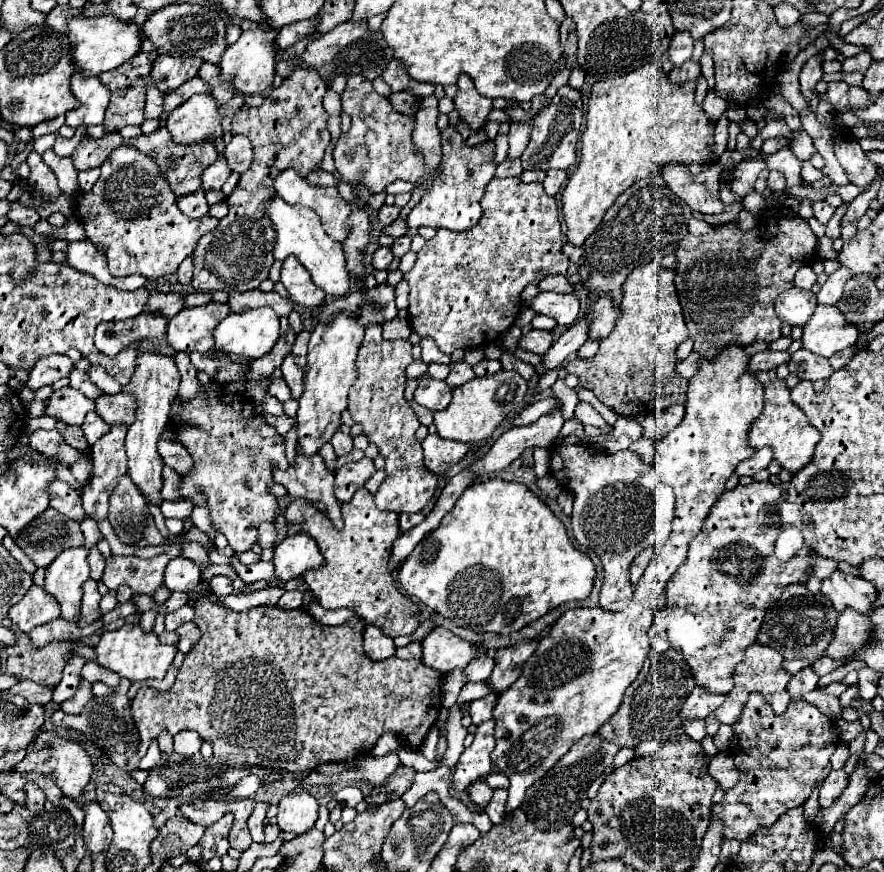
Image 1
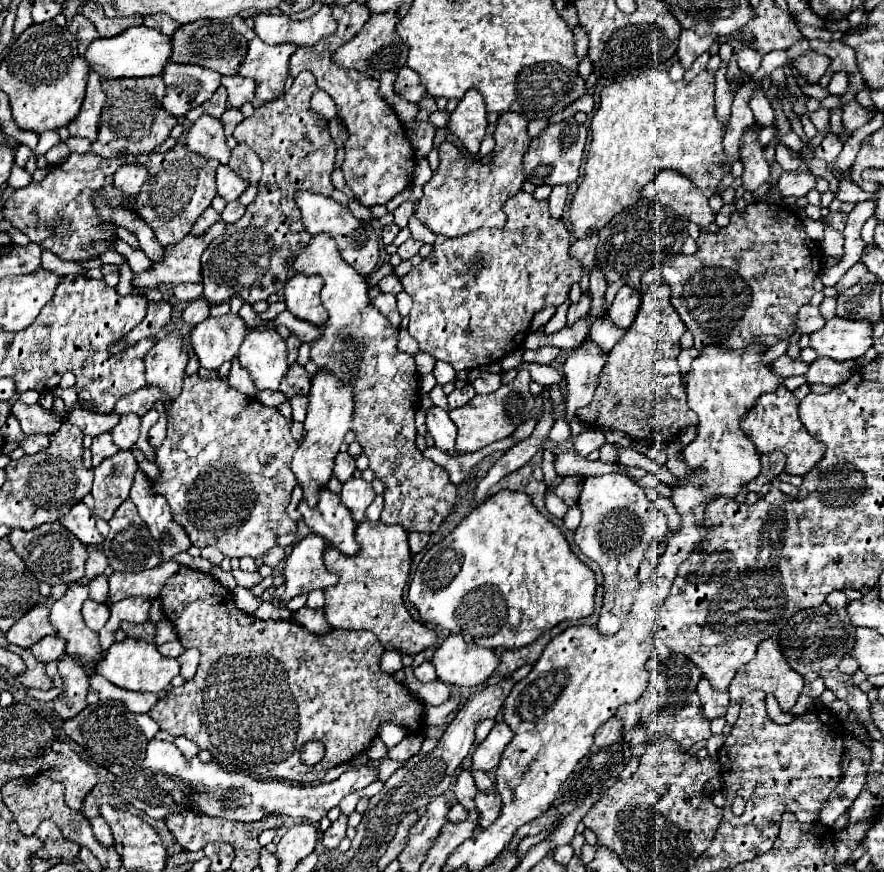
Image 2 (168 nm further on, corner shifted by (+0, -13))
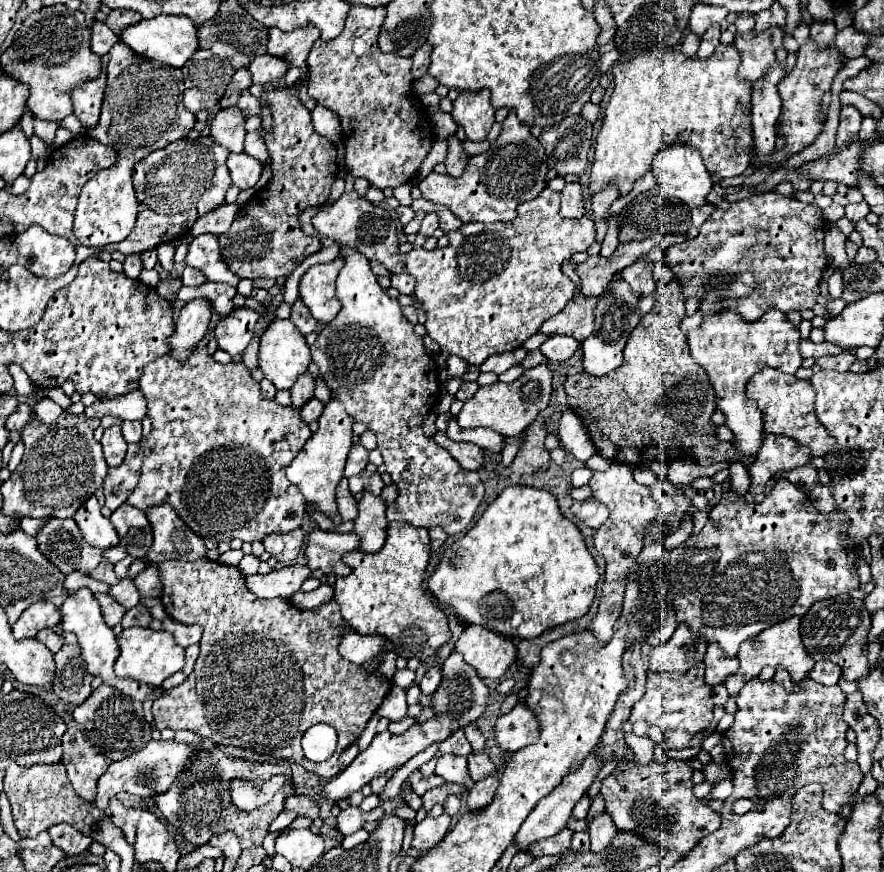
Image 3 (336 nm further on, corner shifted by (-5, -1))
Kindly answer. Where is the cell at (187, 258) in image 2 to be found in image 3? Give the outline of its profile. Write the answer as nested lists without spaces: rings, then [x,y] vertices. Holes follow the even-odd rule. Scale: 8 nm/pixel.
[[[202,234],[192,238],[186,254],[186,264],[198,268],[212,282],[228,282],[230,286],[236,286],[240,282],[240,278],[234,276],[222,262],[216,236]]]

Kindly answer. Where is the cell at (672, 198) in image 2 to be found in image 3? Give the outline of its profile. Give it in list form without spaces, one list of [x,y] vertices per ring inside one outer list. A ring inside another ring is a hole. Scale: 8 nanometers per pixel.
[[[674,144],[674,146],[664,148],[662,152],[654,156],[651,171],[666,196],[676,196],[682,202],[686,202],[690,208],[706,206],[706,196],[712,192],[714,182],[696,148],[686,146],[686,144]]]

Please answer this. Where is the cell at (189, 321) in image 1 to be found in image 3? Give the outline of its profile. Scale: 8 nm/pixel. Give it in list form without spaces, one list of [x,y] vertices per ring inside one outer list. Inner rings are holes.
[[[246,306],[234,308],[230,312],[230,316],[222,318],[214,328],[214,338],[218,342],[218,348],[228,352],[230,356],[242,354],[244,348],[252,340],[254,324],[258,318],[260,318],[260,314]]]

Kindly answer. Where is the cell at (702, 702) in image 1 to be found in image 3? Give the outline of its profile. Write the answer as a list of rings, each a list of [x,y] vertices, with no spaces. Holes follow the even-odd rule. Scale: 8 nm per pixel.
[[[708,644],[704,666],[706,666],[706,684],[714,688],[718,684],[724,684],[726,678],[738,670],[738,658],[728,658],[718,648],[718,644]]]

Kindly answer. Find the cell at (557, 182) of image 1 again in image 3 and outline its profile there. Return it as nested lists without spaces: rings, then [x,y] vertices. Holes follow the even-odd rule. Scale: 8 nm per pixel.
[[[568,182],[564,190],[560,192],[560,212],[566,218],[580,218],[584,214],[584,202],[582,202],[582,186],[578,182]]]

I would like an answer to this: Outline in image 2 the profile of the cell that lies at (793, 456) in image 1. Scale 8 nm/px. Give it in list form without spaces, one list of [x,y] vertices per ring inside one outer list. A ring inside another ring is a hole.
[[[781,386],[777,392],[763,394],[755,402],[755,406],[741,418],[741,430],[745,430],[745,434],[753,440],[753,444],[757,446],[757,450],[761,454],[773,452],[773,450],[783,450],[787,456],[787,466],[785,466],[787,474],[805,476],[821,460],[825,446],[807,432],[807,428],[799,420],[797,406],[799,406],[799,400],[793,396],[793,392],[789,392],[785,386]]]

